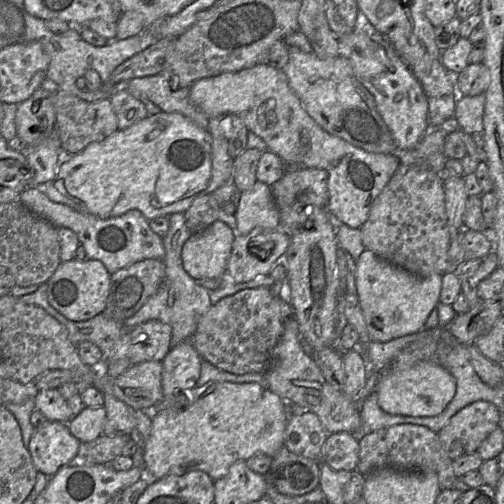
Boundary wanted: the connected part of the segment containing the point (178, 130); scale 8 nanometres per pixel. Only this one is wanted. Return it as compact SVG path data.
M161 111L145 117L126 129L117 129L102 141L92 142L56 168L54 179L40 184L37 190L51 201L65 204L101 219L117 217L130 210L139 210L147 220L174 213L184 213L192 201L232 181L233 161L213 159L212 137L180 113Z

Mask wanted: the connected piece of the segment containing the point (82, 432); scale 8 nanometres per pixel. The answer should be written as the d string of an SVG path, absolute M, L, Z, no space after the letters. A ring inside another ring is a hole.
M104 407L84 408L67 423L70 433L81 443L91 442L103 435L106 419Z

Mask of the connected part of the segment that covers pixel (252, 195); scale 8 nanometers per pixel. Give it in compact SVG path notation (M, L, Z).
M258 180L250 189L240 194L236 211L236 235L247 235L255 228L261 228L262 232L281 229L280 213L275 204L271 188Z

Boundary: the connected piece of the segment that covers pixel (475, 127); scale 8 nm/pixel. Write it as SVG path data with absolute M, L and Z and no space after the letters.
M485 93L476 96L459 96L453 127L470 135L483 132L485 99Z

